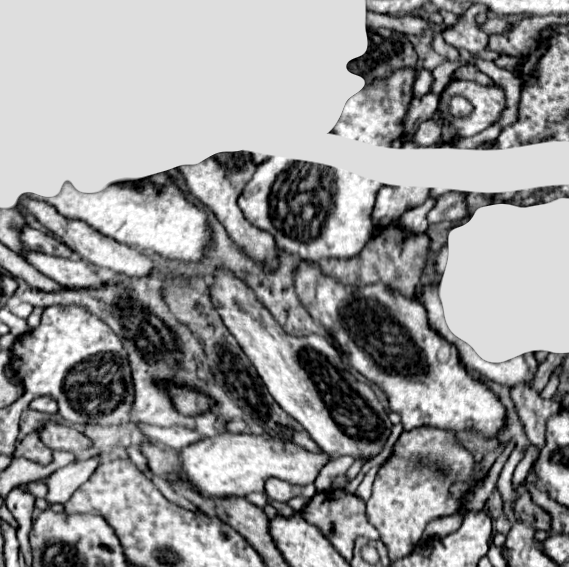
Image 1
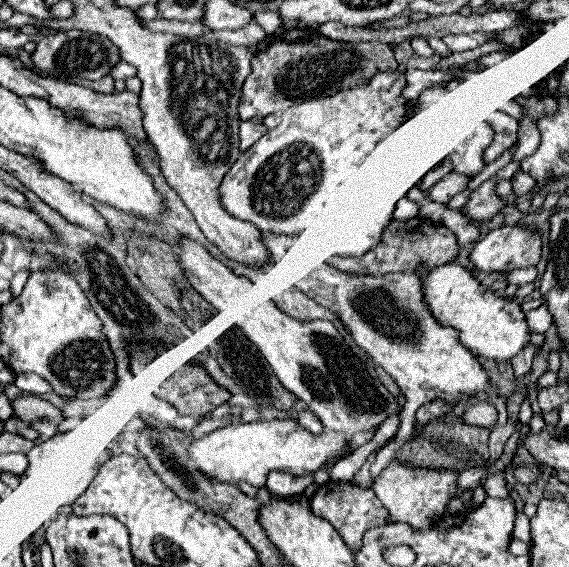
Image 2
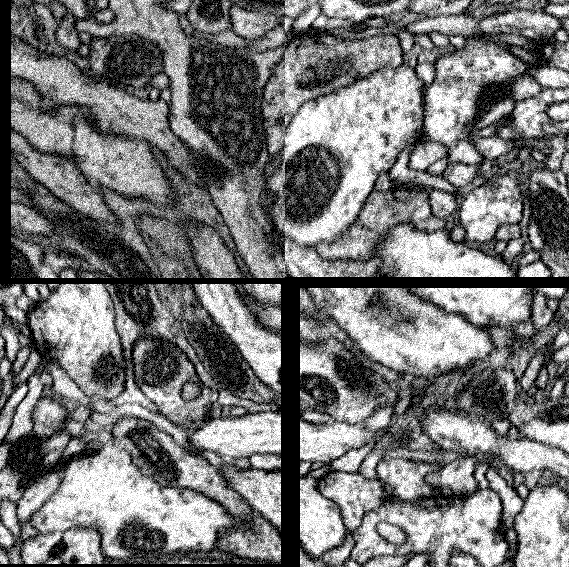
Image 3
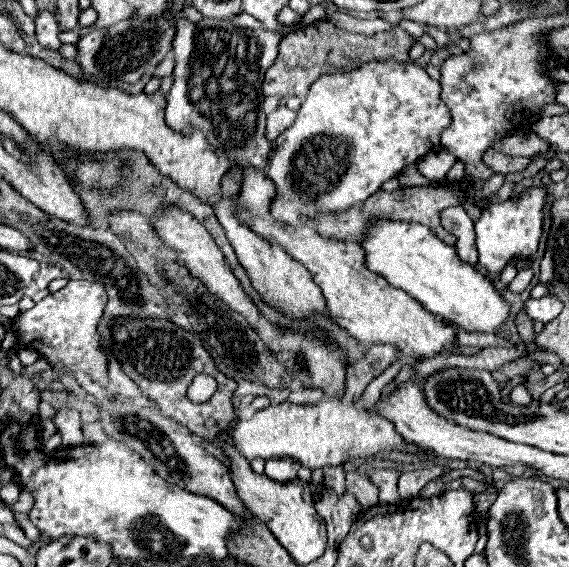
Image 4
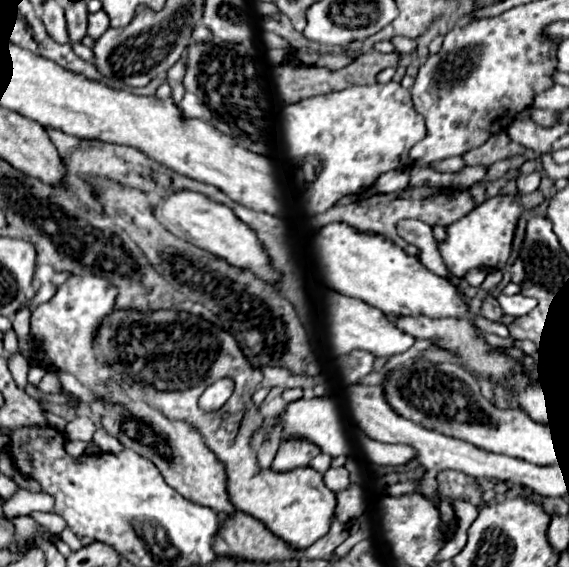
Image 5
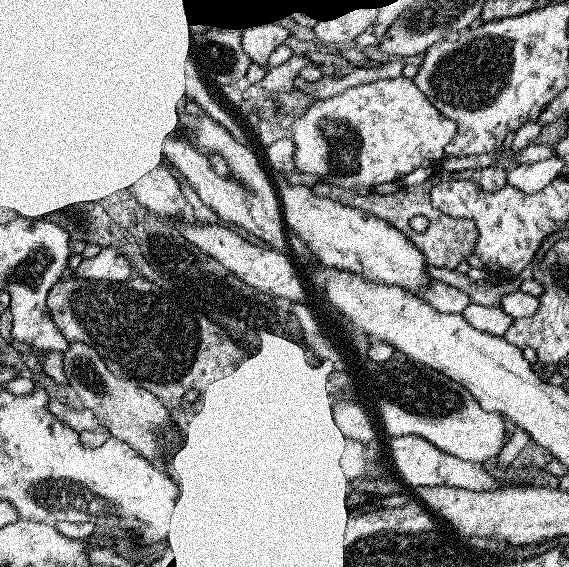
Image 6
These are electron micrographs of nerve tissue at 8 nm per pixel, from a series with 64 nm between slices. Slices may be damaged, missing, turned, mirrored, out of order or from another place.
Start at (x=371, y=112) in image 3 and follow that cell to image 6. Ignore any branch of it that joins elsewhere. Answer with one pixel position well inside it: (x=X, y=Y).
(x=375, y=133)

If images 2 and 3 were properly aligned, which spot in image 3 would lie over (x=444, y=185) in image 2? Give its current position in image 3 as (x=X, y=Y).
(x=418, y=157)

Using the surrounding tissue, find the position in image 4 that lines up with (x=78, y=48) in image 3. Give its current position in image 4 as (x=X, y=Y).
(x=57, y=52)

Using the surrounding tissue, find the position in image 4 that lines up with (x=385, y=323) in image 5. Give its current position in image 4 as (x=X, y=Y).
(x=418, y=313)

